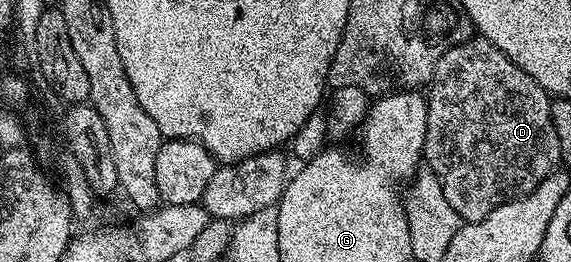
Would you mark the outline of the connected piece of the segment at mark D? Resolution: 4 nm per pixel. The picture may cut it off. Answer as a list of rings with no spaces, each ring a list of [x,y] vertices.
[[[469,38],[448,48],[442,58],[438,58],[428,90],[423,154],[427,171],[440,183],[446,202],[454,206],[461,221],[484,220],[492,208],[503,204],[517,191],[515,188],[527,178],[528,171],[539,162],[540,155],[550,148],[549,93],[540,88],[526,70],[510,62],[498,46],[483,38]]]

